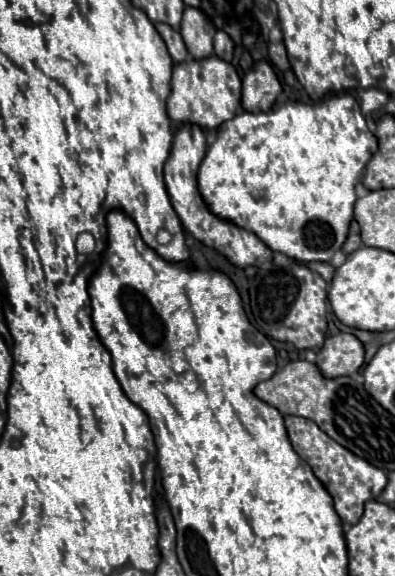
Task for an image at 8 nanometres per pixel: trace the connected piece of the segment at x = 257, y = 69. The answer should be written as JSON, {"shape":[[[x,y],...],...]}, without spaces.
{"shape":[[[266,60],[256,62],[242,78],[242,108],[246,112],[266,112],[272,108],[282,86]]]}

